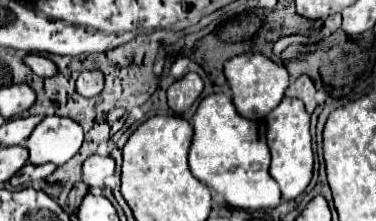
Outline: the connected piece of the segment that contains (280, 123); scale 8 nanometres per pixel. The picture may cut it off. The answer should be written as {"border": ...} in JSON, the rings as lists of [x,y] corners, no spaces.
{"border":[[[285,97],[283,103],[265,117],[267,145],[271,149],[271,177],[279,183],[285,201],[295,199],[305,191],[313,175],[313,151],[309,135],[309,115],[299,99]]]}

